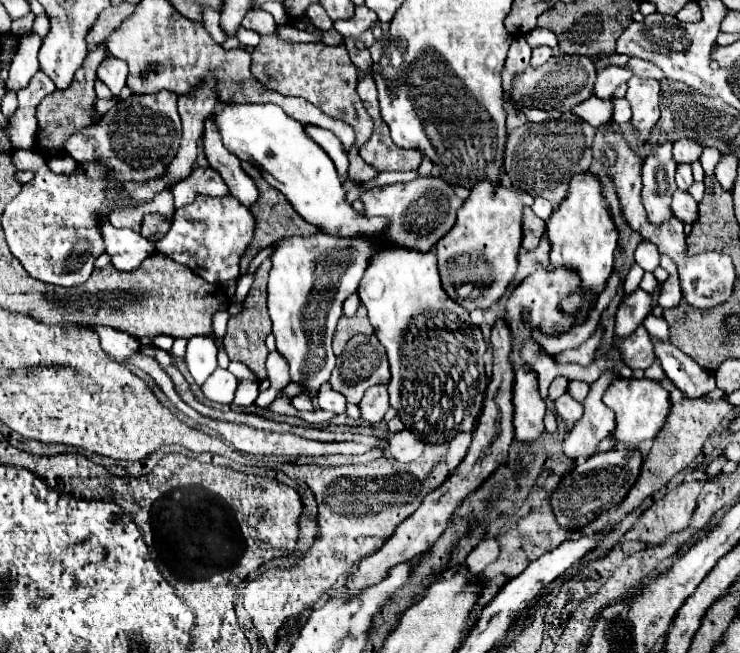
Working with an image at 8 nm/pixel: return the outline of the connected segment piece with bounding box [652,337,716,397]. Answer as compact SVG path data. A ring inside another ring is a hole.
M652 337L652 347L656 349L656 359L660 361L664 373L686 397L702 397L716 389L714 373L702 369L696 361L676 349L670 341L656 341Z

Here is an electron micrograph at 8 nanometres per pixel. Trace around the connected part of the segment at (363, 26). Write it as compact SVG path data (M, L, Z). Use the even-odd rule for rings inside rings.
M362 5L362 7L356 7L356 13L348 21L336 21L334 29L344 37L358 39L366 29L374 27L376 23L378 23L376 13L372 13L366 5Z

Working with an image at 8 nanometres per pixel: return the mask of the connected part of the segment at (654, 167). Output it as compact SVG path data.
M672 141L658 145L644 161L642 199L652 223L664 223L674 215L670 209L672 193L676 191L674 171L676 161L672 159Z

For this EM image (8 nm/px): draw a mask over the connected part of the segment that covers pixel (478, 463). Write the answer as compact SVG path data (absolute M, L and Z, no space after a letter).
M498 321L492 329L492 351L494 351L494 373L492 379L488 383L486 389L486 399L484 399L484 409L482 415L478 419L476 431L474 431L474 439L472 445L466 453L466 457L462 459L462 463L450 473L450 477L432 493L428 493L422 501L422 505L408 517L404 519L394 533L388 537L388 541L382 545L382 549L378 549L372 557L366 557L358 563L356 571L352 571L346 577L348 589L352 589L352 593L356 593L356 589L368 589L368 585L376 585L376 581L384 579L384 573L388 573L388 569L392 569L392 565L400 565L404 561L410 561L412 557L424 553L424 549L428 549L428 545L434 545L436 539L444 533L450 515L454 513L454 509L460 505L460 501L470 495L482 481L486 481L486 477L500 465L506 461L508 457L508 447L514 439L514 429L512 429L512 387L514 387L514 369L508 361L508 355L512 351L512 341L510 341L510 329L506 325L506 321Z

